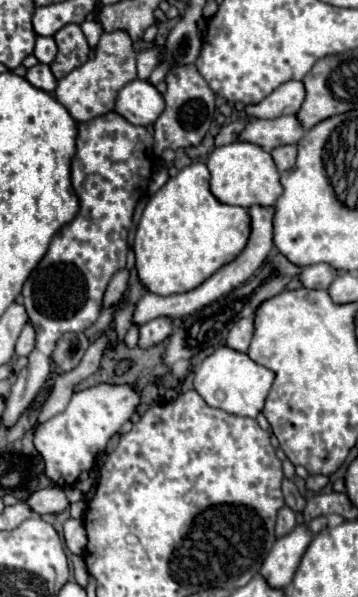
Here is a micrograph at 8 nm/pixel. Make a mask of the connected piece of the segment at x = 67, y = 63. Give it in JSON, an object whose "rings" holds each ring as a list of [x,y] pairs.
{"rings":[[[66,24],[54,34],[54,40],[58,44],[58,56],[50,64],[50,68],[52,68],[52,74],[60,80],[88,60],[90,46],[78,24]]]}

